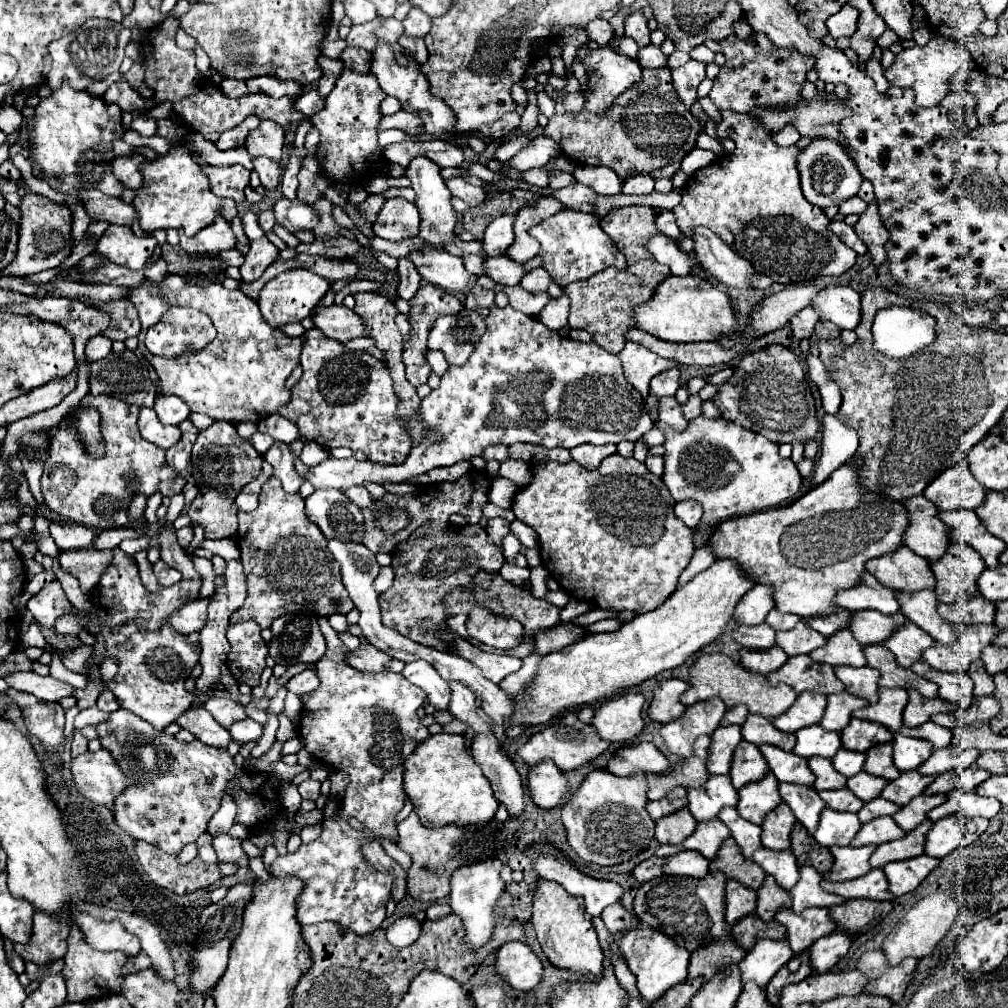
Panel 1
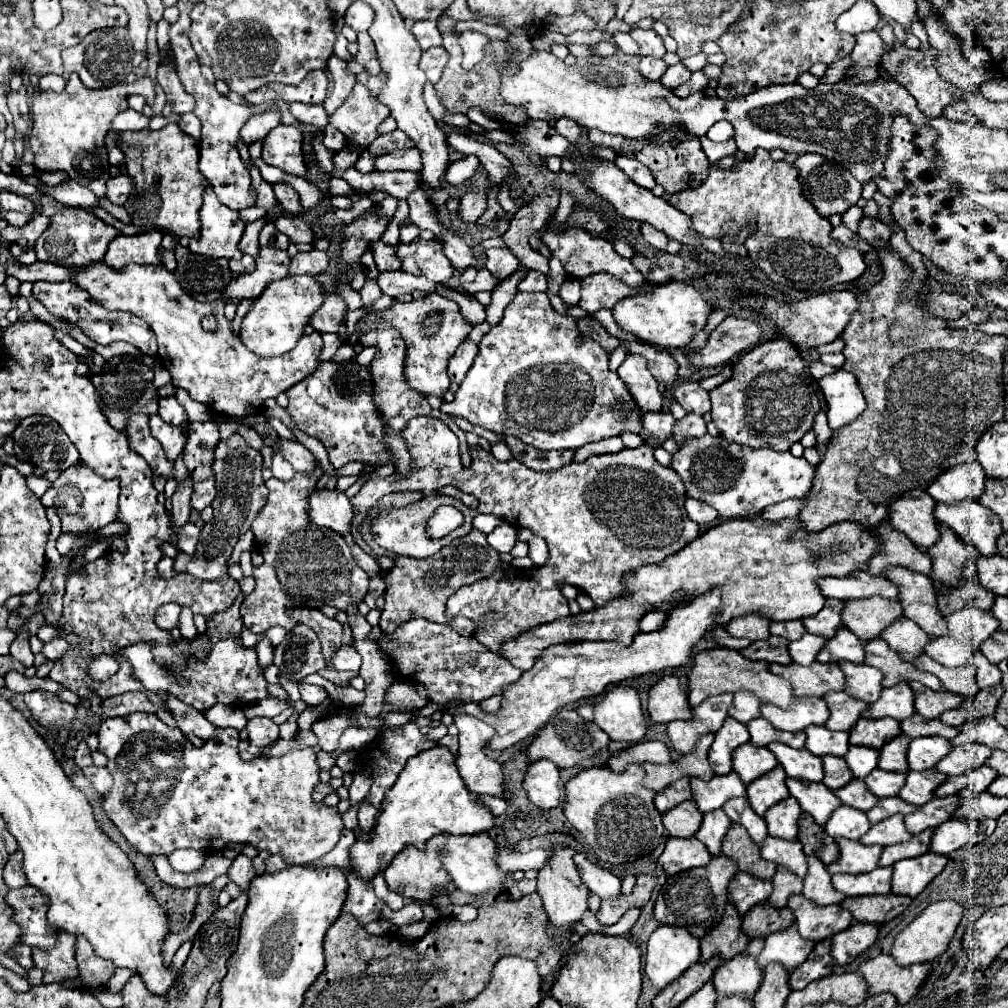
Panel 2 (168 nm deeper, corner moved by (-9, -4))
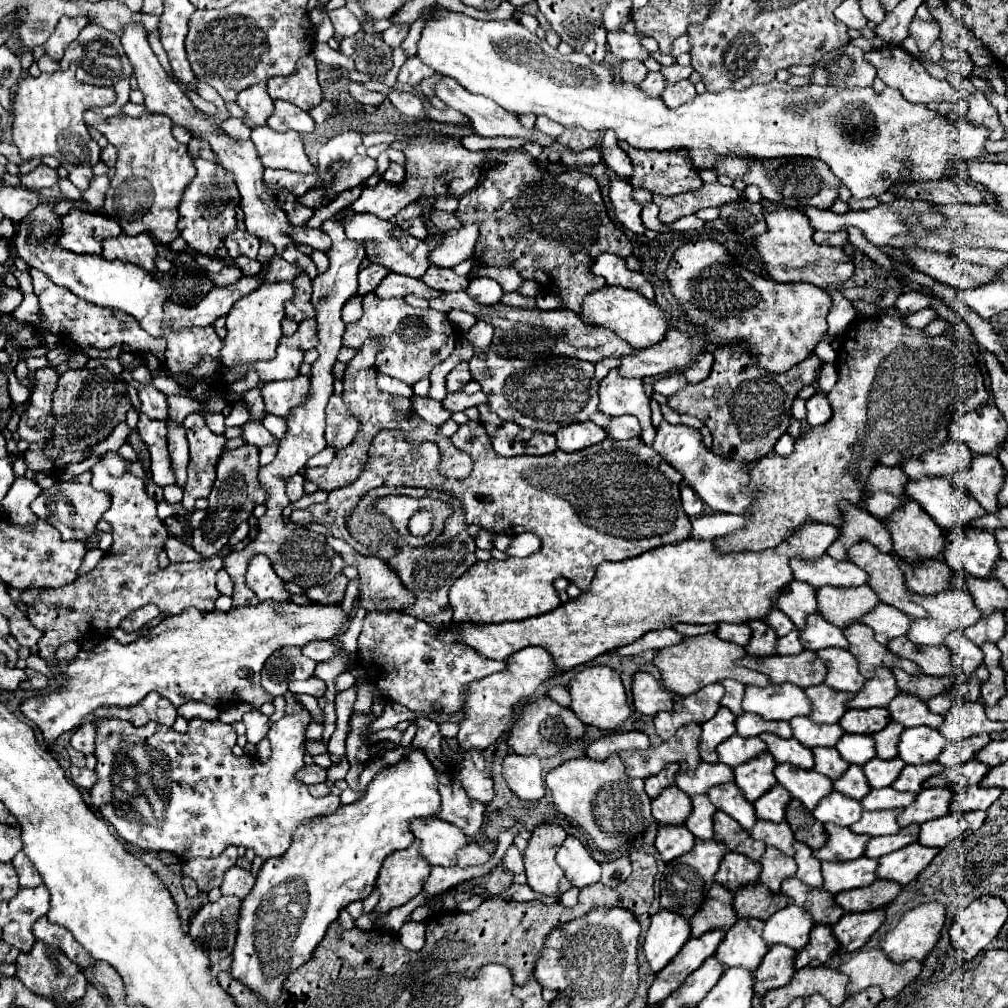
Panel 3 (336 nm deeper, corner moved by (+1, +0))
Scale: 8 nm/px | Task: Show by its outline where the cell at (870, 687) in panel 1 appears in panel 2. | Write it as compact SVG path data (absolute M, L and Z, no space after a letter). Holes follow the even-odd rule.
M839 662L845 674L845 692L853 698L859 698L867 704L875 702L883 690L881 678L883 674L877 668L867 664L853 664L853 662Z

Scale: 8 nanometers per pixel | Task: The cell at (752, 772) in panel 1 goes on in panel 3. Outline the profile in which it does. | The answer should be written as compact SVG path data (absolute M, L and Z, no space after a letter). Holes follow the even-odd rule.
M733 734L731 738L727 738L725 742L721 742L717 746L717 754L719 754L719 762L737 768L739 764L745 764L747 760L763 754L767 750L765 742L757 736L753 738L741 738L739 734Z

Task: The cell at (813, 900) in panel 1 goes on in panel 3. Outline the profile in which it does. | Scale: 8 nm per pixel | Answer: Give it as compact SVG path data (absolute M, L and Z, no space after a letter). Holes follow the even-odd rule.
M795 842L795 850L797 850L795 862L797 862L797 866L799 866L799 870L797 870L795 876L797 876L803 884L807 884L807 886L811 886L811 888L821 888L821 886L823 886L821 862L819 862L817 858L813 858L811 848L805 846L803 842Z

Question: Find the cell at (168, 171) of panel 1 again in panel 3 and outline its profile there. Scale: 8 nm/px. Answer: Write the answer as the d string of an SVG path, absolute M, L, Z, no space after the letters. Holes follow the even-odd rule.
M87 112L85 120L117 148L117 174L113 176L105 198L105 214L113 218L125 234L135 236L139 232L147 232L155 242L171 244L179 236L177 206L181 202L181 194L195 178L195 164L187 154L187 146L175 140L169 118L163 114L149 114L143 118L105 118Z

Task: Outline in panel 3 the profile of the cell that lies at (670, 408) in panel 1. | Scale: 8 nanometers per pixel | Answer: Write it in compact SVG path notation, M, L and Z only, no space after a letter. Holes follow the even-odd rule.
M615 416L611 418L611 426L607 428L607 434L617 440L629 440L641 436L641 424L633 416Z

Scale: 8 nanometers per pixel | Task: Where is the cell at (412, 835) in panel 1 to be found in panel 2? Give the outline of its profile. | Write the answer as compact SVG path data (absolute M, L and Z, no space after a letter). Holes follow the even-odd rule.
M433 836L425 844L425 850L419 850L415 846L409 846L403 852L399 852L393 858L393 862L389 864L389 868L385 870L385 880L389 884L389 890L401 894L403 898L411 898L415 902L427 902L427 900L431 900L431 896L435 894L435 890L441 890L441 888L453 890L451 876L443 868L441 854L439 854L439 846L443 842L445 842L445 836Z

